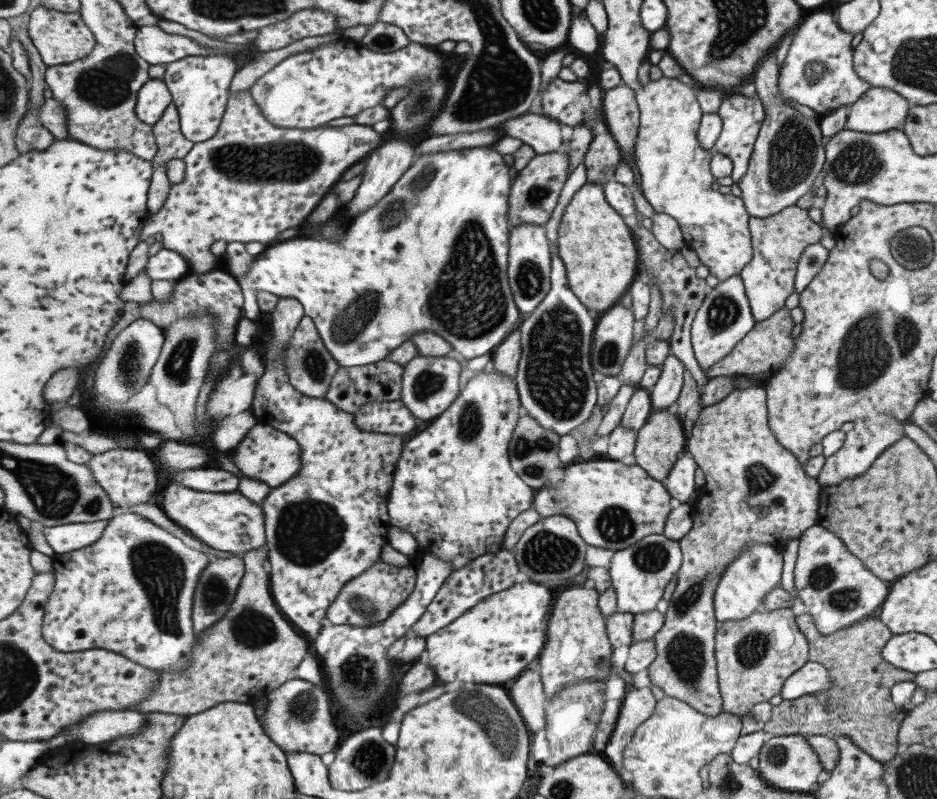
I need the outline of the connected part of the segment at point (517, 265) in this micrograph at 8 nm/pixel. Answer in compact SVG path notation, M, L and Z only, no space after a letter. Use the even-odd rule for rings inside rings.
M521 224L511 228L508 275L523 317L531 314L552 289L552 245L547 238L545 226Z

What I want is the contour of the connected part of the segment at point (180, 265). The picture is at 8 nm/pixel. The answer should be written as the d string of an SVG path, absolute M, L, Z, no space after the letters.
M162 248L149 257L145 269L152 281L165 279L178 282L190 274L190 264L185 256L168 248Z

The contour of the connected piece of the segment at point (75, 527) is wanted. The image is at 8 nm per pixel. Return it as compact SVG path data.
M108 520L89 523L73 523L46 527L48 541L57 553L70 553L95 545L103 536Z

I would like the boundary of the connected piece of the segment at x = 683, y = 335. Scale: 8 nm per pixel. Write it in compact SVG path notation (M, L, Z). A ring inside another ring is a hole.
M639 227L632 230L632 233L635 235L637 246L640 250L644 279L651 286L657 285L658 289L661 289L661 292L664 294L663 315L671 313L675 321L673 336L669 340L672 355L682 362L684 368L687 369L695 379L698 401L701 402L703 387L705 387L709 378L706 378L704 371L700 369L700 365L696 361L691 345L690 329L692 320L696 316L695 310L700 308L699 304L701 304L703 296L707 296L707 286L705 286L703 280L699 280L699 278L695 276L695 270L685 264L685 260L681 258L681 253L673 249L665 248L665 246L657 240L656 234L653 231Z

